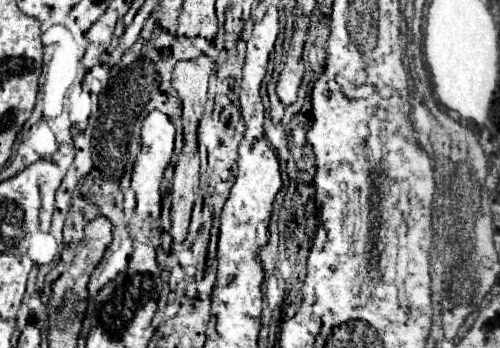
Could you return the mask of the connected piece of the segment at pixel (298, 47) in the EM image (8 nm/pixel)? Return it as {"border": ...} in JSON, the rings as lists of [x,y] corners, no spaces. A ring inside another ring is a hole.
{"border":[[[301,40],[291,42],[291,50],[287,54],[287,64],[277,82],[277,96],[285,106],[293,104],[297,100],[297,90],[299,90],[299,84],[303,78],[301,52],[303,52],[303,42]]]}

